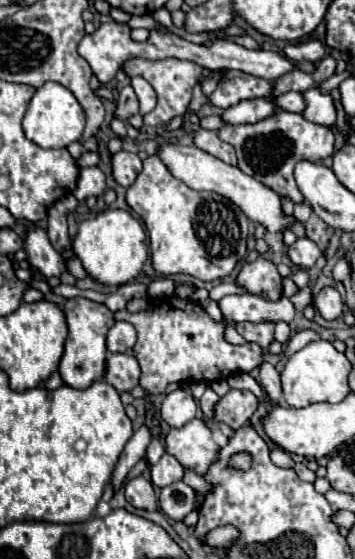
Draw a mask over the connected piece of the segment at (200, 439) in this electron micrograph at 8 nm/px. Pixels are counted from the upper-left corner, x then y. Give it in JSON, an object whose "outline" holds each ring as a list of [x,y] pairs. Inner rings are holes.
{"outline":[[[194,418],[190,424],[186,424],[186,428],[172,428],[164,436],[164,442],[168,454],[172,454],[182,466],[194,468],[198,474],[206,472],[206,468],[218,454],[218,446],[212,440],[212,432],[200,418]]]}

